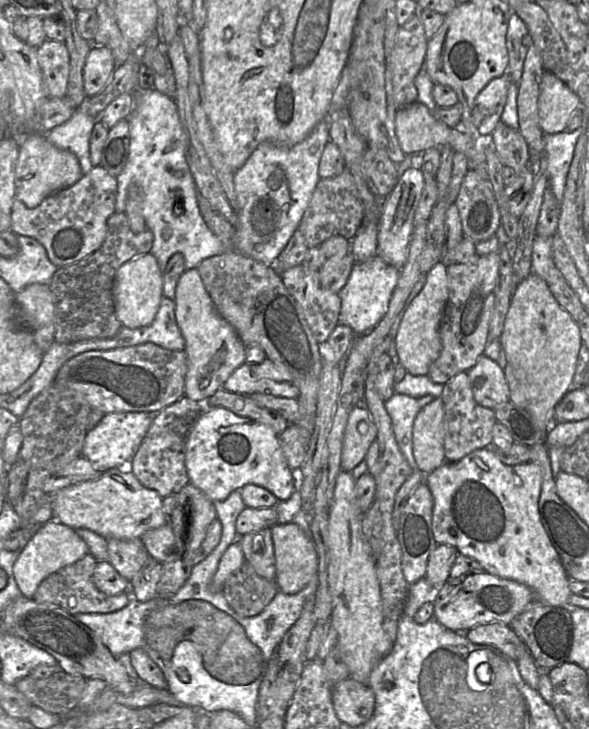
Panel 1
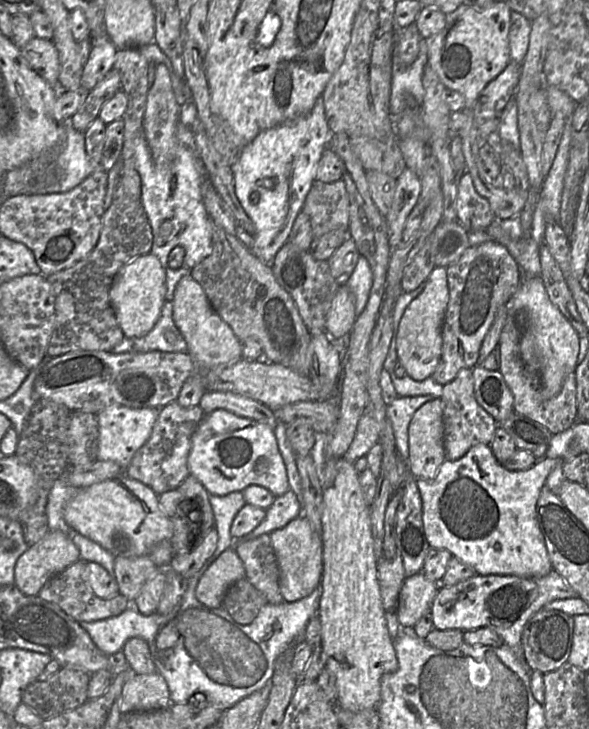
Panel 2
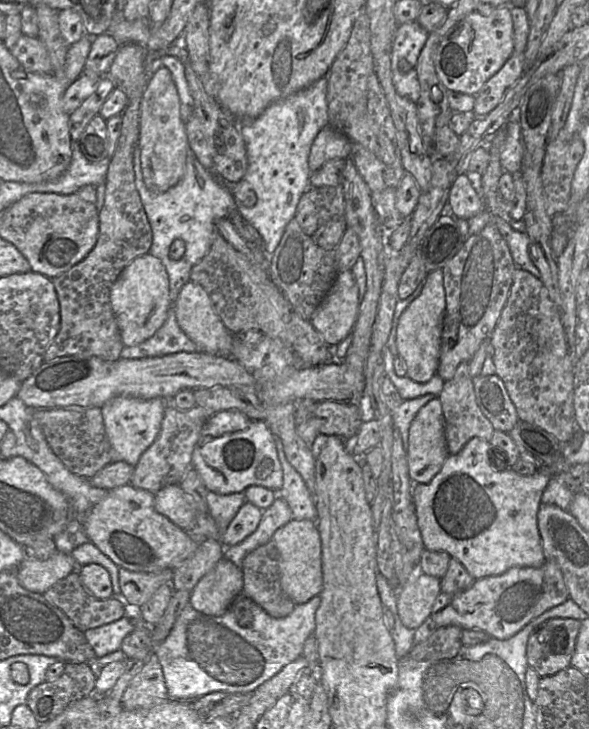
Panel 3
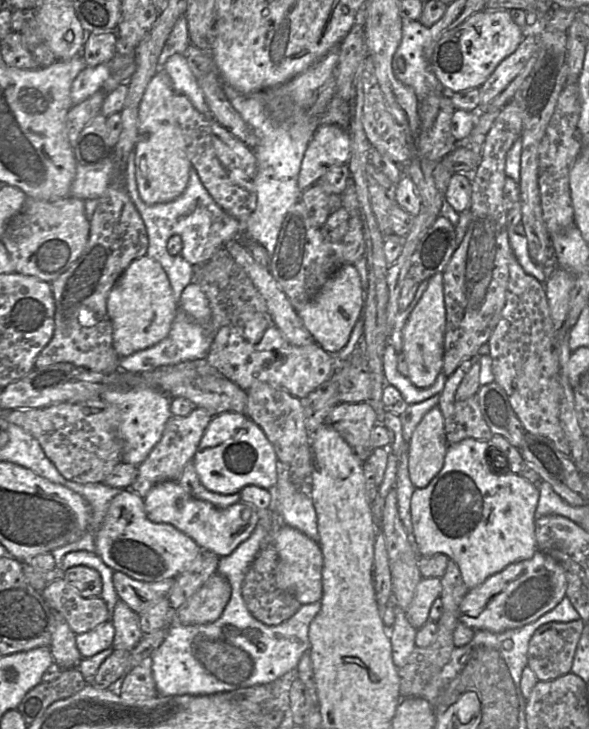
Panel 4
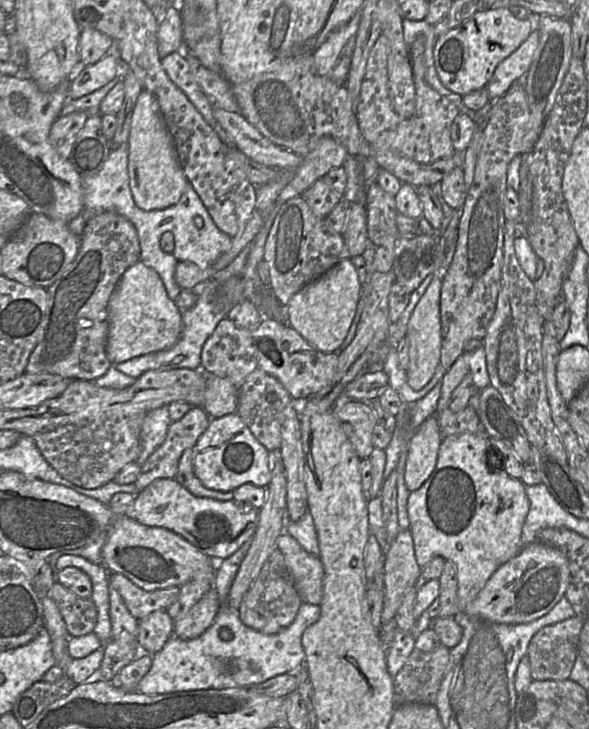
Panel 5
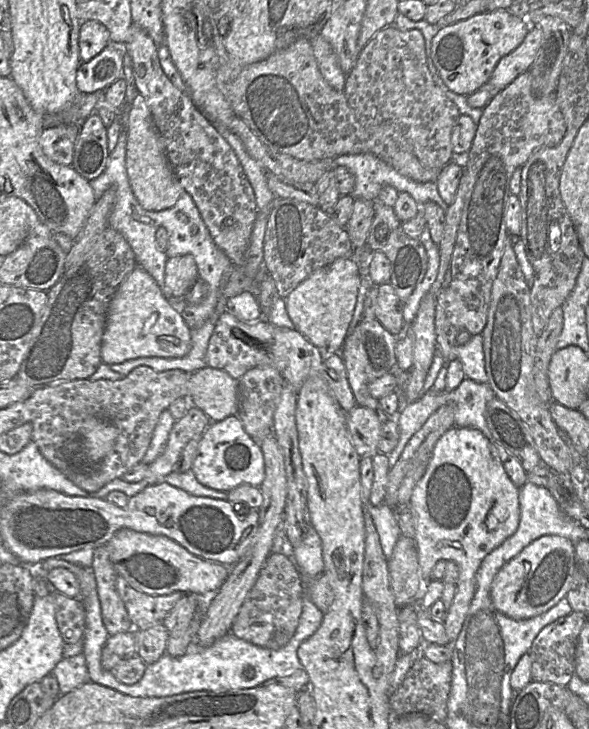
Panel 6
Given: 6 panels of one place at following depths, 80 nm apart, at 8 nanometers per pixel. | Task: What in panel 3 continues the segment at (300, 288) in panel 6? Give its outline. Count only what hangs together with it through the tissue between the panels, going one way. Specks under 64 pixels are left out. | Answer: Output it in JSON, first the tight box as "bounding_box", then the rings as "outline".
{"bounding_box":[310,271,360,347],"outline":[[[352,271],[339,272],[310,322],[329,346],[337,347],[352,333],[360,303],[359,288]]]}

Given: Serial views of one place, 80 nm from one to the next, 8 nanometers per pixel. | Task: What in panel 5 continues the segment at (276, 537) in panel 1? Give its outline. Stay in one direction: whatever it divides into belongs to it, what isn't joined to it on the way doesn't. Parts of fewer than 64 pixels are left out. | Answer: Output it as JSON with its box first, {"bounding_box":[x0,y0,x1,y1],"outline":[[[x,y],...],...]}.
{"bounding_box":[276,531,324,605],"outline":[[[286,531],[278,536],[276,547],[284,556],[301,601],[320,605],[324,578],[324,568],[320,557],[307,552]]]}

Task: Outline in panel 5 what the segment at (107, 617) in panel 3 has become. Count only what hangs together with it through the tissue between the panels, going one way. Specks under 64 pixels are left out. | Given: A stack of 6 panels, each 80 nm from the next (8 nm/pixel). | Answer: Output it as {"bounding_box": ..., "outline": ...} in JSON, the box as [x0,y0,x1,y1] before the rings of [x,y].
{"bounding_box":[47,581,97,637],"outline":[[[55,581],[47,594],[57,605],[70,637],[79,637],[94,631],[97,608],[91,599],[82,599]]]}

